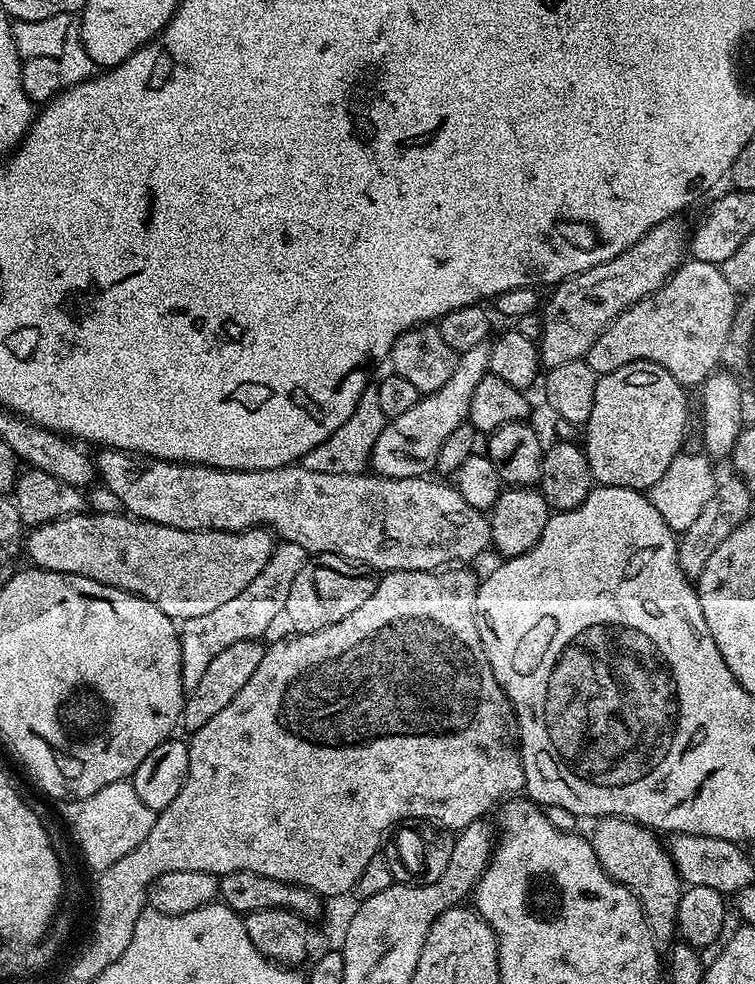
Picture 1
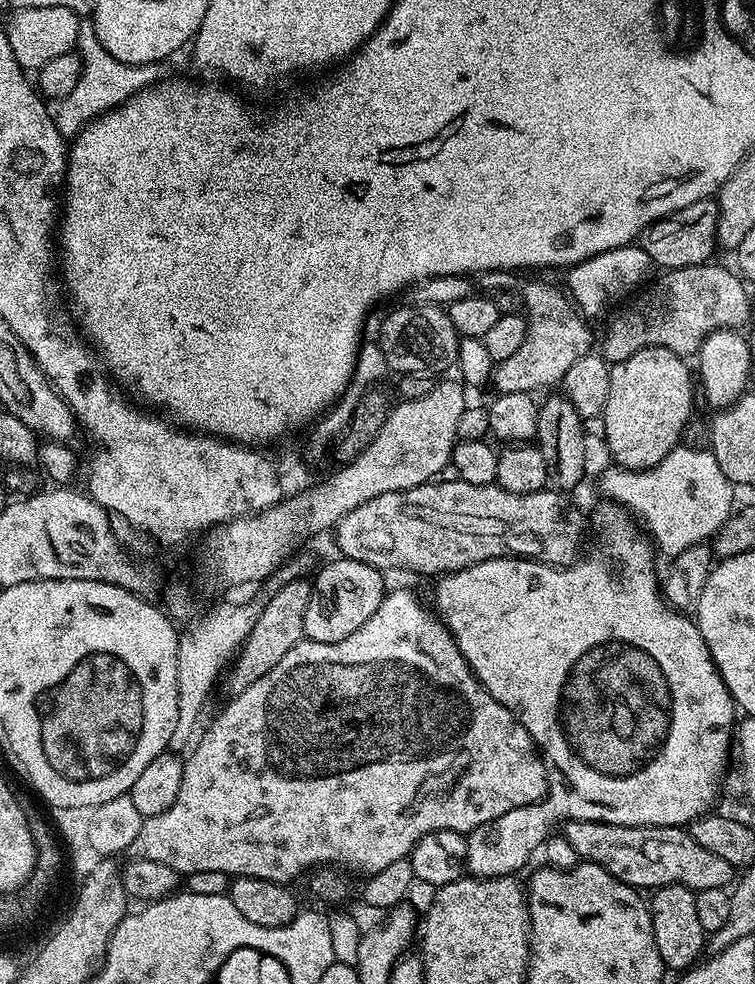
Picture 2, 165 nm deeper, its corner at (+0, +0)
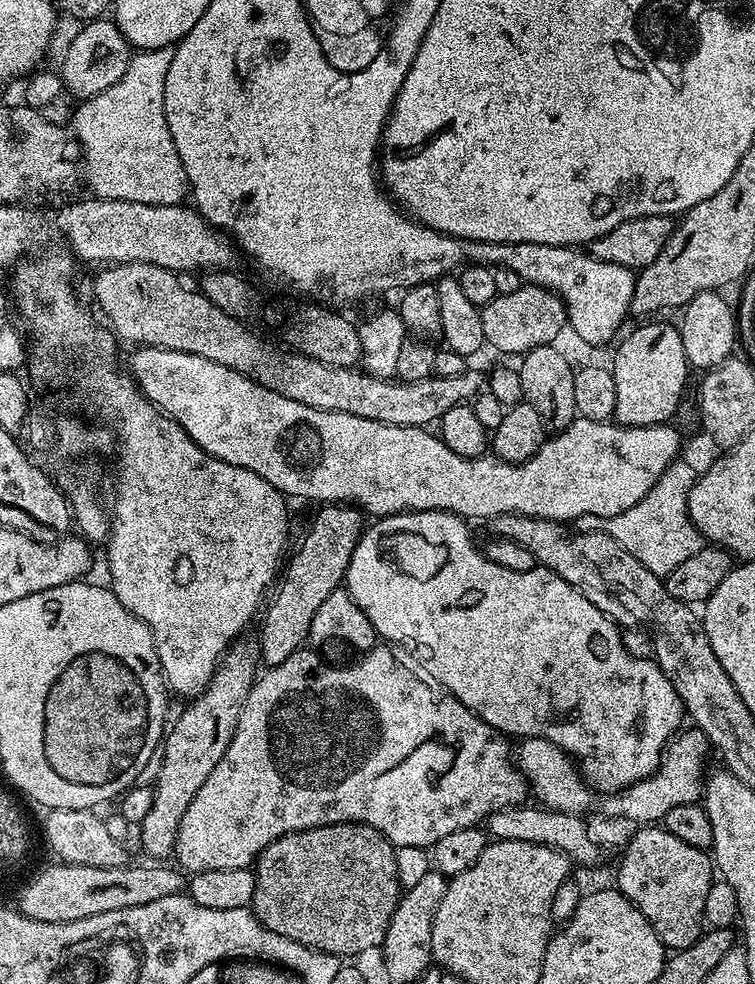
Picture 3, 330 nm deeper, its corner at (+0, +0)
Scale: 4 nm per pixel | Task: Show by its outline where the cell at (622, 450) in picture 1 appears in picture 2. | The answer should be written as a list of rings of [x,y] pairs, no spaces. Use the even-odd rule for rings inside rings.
[[[647,348],[646,350],[638,350],[634,354],[630,354],[630,358],[626,358],[622,362],[611,365],[609,367],[610,390],[606,397],[604,410],[602,413],[602,421],[604,420],[604,440],[608,443],[608,452],[613,456],[615,463],[622,468],[629,468],[637,472],[638,470],[646,470],[650,466],[658,466],[658,462],[662,462],[662,458],[666,458],[666,454],[670,454],[670,450],[674,450],[681,443],[680,431],[688,424],[688,415],[692,412],[692,388],[694,392],[694,376],[688,373],[685,357],[674,354],[665,348]]]

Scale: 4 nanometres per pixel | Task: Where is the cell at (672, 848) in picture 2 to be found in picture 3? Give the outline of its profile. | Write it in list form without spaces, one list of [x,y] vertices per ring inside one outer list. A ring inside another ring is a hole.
[[[531,804],[513,805],[511,808],[504,808],[496,811],[488,817],[486,828],[493,839],[506,841],[534,842],[535,845],[544,845],[547,848],[558,850],[562,855],[567,856],[573,865],[595,865],[601,863],[602,849],[590,840],[587,833],[587,823],[579,815],[574,813],[555,812],[543,806],[530,806]]]

